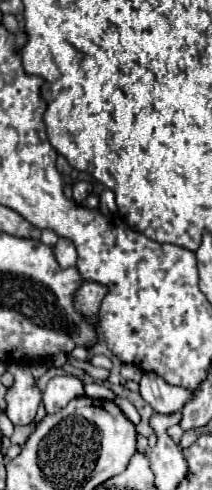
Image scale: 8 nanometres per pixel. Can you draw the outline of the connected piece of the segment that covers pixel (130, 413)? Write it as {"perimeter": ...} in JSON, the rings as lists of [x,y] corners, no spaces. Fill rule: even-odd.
{"perimeter":[[[117,397],[115,399],[115,405],[125,413],[125,417],[133,423],[133,425],[139,425],[139,421],[141,421],[141,417],[139,417],[139,413],[137,413],[137,409],[127,401],[127,399],[121,399],[121,397]]]}

